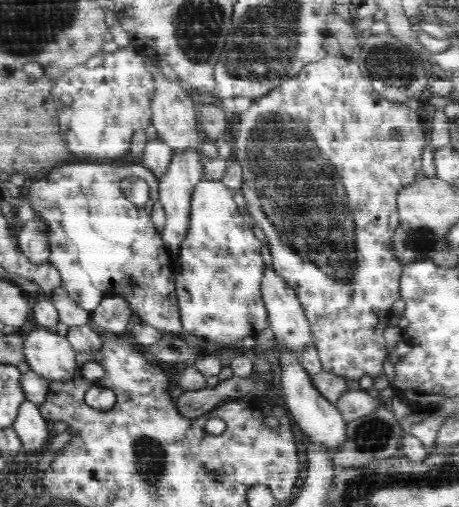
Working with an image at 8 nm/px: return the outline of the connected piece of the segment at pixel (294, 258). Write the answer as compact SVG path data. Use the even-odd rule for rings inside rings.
M326 54L320 62L306 63L294 78L284 81L264 96L253 99L250 107L238 114L238 136L234 143L234 156L243 170L241 192L245 198L244 212L252 224L257 224L266 235L268 249L272 256L275 272L292 288L303 306L311 340L317 348L324 371L342 375L346 379L357 380L362 376L380 376L382 362L388 362L388 350L384 341L384 330L391 322L392 306L401 298L401 275L403 264L395 258L392 250L392 238L398 231L398 193L406 186L413 184L414 177L422 168L422 150L428 144L422 127L423 117L419 111L411 110L403 102L382 98L374 91L373 86L360 74L356 66L356 57L348 58L343 54Z

